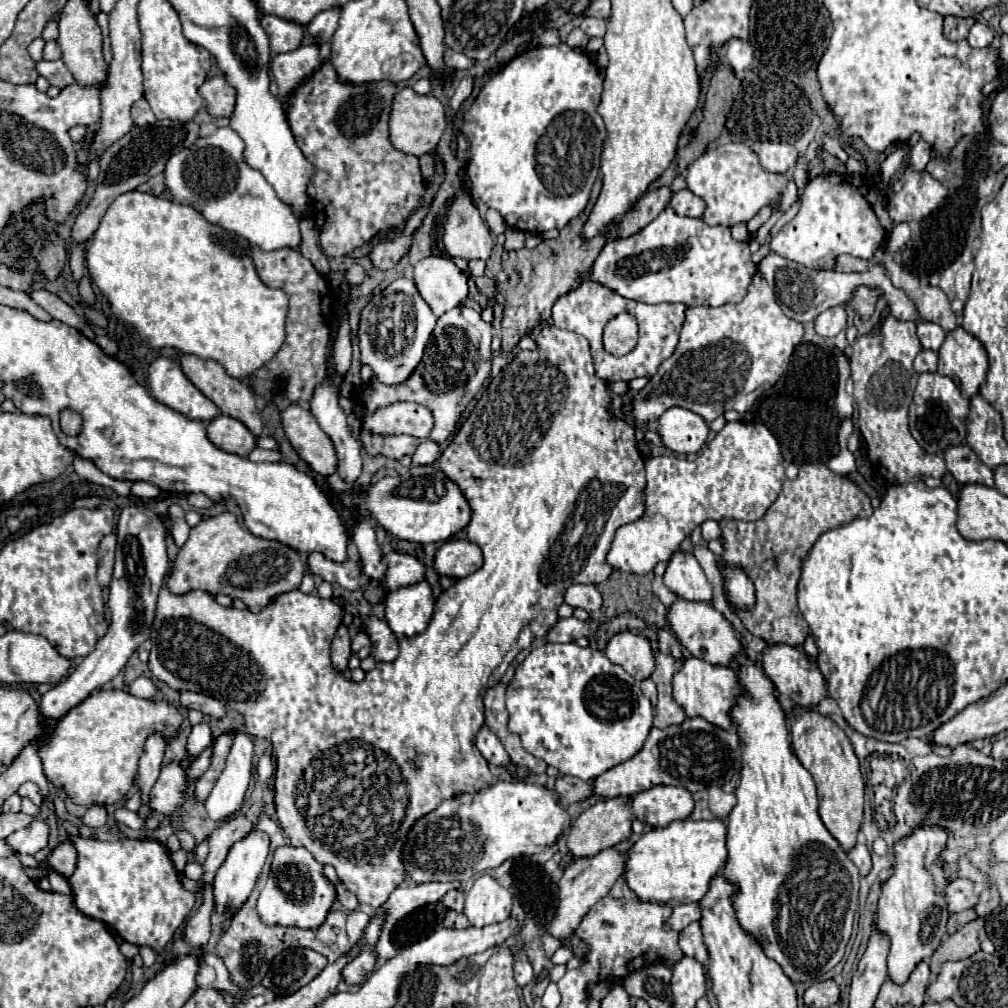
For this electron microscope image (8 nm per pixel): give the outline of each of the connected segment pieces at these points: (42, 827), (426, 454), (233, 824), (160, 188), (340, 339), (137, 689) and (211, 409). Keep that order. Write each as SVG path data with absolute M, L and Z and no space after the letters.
M36 818L30 826L12 832L6 838L8 846L18 852L18 854L36 854L38 850L42 850L48 844L48 824L40 818Z
M424 440L416 452L412 454L412 464L414 466L420 466L420 464L432 464L436 458L440 456L440 446L436 442L430 442L430 440Z
M234 816L234 818L226 820L222 826L218 826L218 828L208 836L208 846L210 846L210 850L208 850L208 856L206 856L206 860L204 860L204 864L202 864L202 868L204 868L202 878L196 882L196 880L186 878L184 874L180 874L182 886L184 886L186 890L194 892L194 894L198 894L198 892L202 894L204 888L212 884L214 874L216 874L218 866L226 860L226 854L228 854L228 850L232 848L232 844L236 844L238 840L242 840L244 836L248 836L250 830L252 830L252 822L246 820L244 816Z
M158 174L158 176L150 178L150 180L148 180L148 182L144 182L142 186L138 186L138 190L148 192L148 194L154 194L154 196L160 196L160 194L166 190L166 186L164 186L164 176L162 176L162 174Z
M344 316L336 342L334 342L334 362L336 362L336 372L346 374L350 368L350 358L352 358L352 346L350 346L350 324L348 316Z
M140 676L140 678L136 678L136 680L130 684L128 692L134 694L134 696L138 696L138 698L154 698L154 694L156 694L156 684L154 684L150 678Z
M160 356L150 364L148 386L150 386L152 396L160 404L184 414L190 420L210 422L214 416L218 416L218 408L214 406L214 402L210 402L188 380L180 364L172 358Z

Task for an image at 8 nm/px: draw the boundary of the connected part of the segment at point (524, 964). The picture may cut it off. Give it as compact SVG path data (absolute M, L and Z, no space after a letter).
M516 960L516 964L514 964L514 978L516 978L518 986L526 986L526 984L534 982L532 964L528 960Z

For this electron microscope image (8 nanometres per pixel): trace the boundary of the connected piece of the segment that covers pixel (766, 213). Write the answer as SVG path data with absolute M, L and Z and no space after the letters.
M764 206L764 208L748 222L748 230L750 230L750 232L756 232L756 230L770 218L770 214L772 214L772 208L770 208L770 206Z

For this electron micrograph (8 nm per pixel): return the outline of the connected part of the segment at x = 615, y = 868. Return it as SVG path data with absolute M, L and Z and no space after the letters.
M614 848L602 850L592 858L578 858L574 860L562 874L558 882L558 908L554 918L546 924L546 932L558 940L566 940L574 934L574 930L580 926L582 918L590 912L590 908L602 900L614 882L618 880L618 874L622 874L622 852L616 852Z

